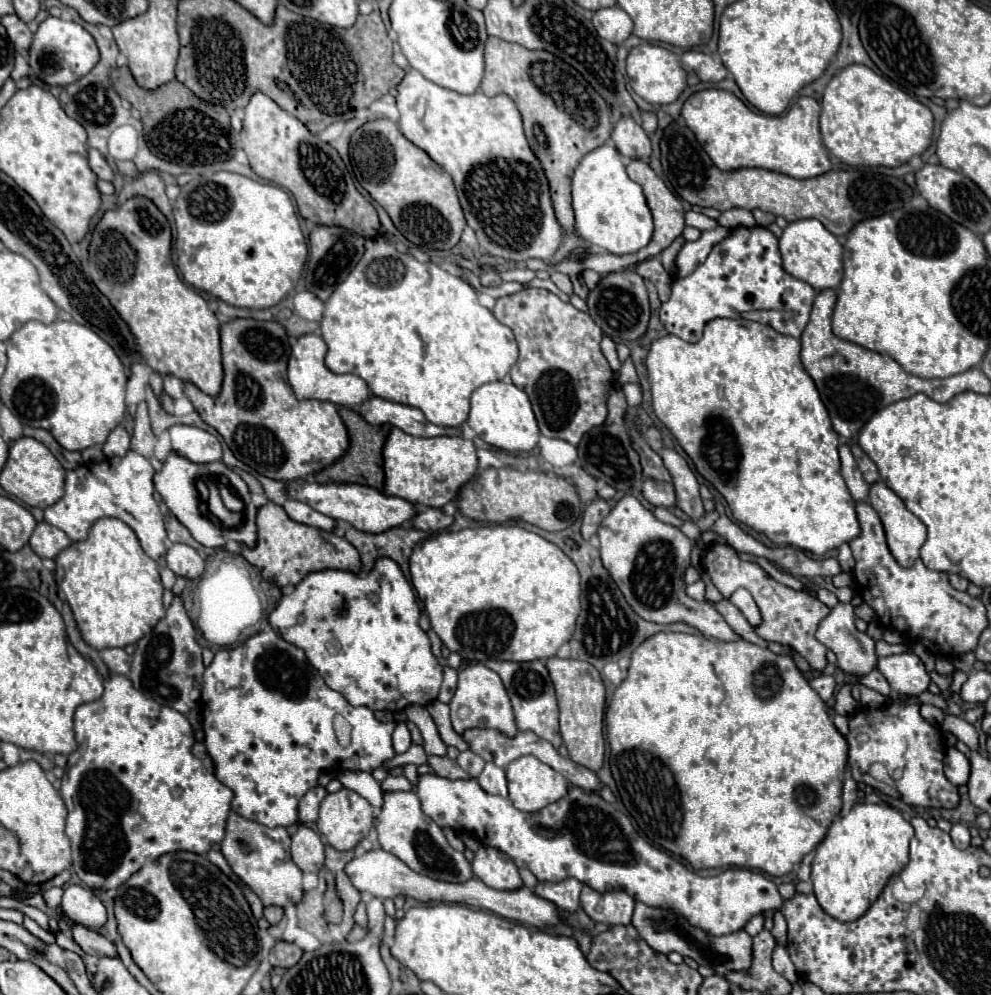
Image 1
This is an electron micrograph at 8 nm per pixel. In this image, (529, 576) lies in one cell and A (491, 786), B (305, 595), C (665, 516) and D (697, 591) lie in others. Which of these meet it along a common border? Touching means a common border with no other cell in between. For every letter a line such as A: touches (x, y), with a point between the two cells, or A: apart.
A: apart
B: touches (416, 595)
C: apart
D: apart

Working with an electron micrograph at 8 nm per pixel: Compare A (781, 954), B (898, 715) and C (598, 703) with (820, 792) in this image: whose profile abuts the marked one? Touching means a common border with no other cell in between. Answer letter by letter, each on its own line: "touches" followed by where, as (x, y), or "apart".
A: apart
B: touches (847, 753)
C: touches (604, 731)

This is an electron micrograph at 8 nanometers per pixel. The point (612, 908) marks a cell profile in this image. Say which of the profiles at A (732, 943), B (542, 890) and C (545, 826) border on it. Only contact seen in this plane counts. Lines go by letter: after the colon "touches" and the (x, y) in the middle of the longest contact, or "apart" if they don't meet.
A: touches (633, 912)
B: touches (579, 895)
C: touches (611, 890)

